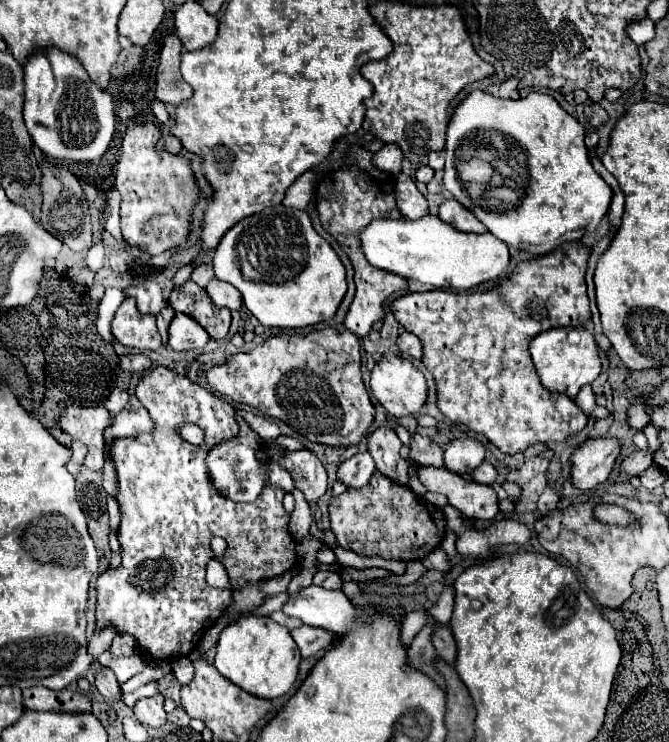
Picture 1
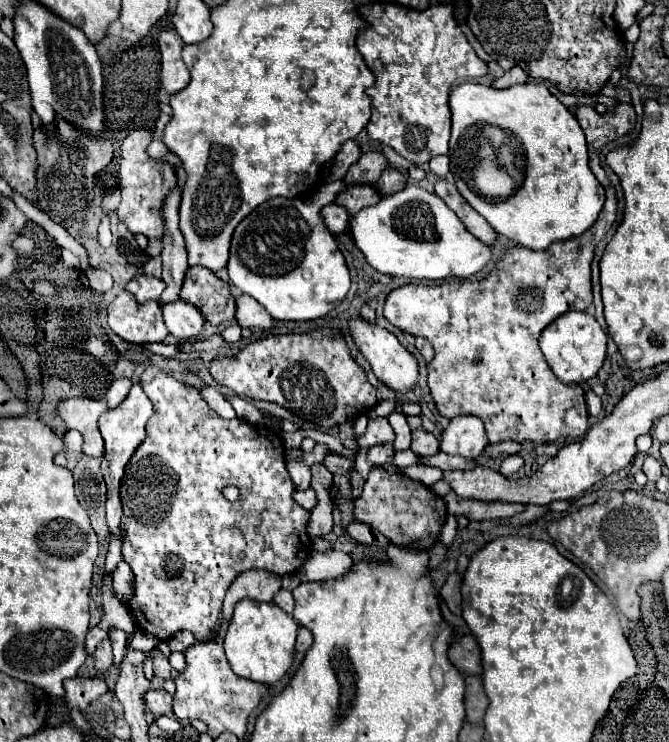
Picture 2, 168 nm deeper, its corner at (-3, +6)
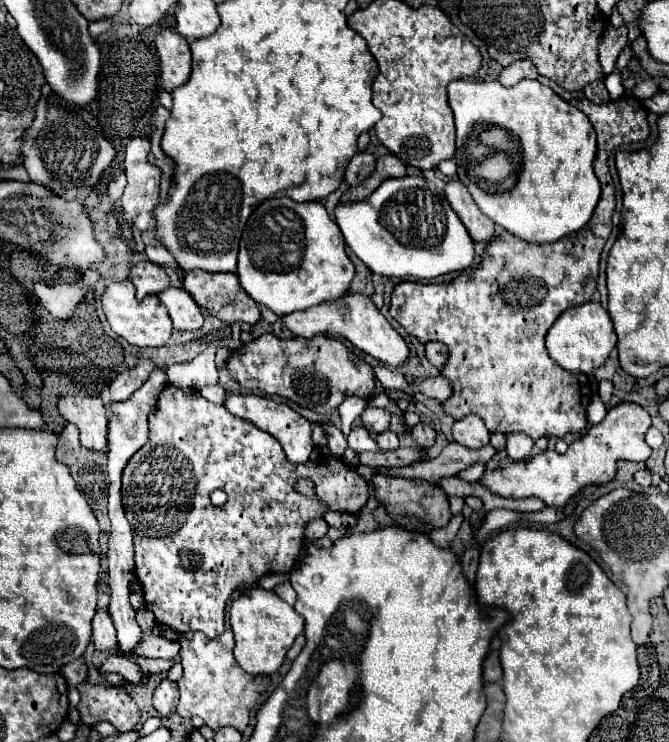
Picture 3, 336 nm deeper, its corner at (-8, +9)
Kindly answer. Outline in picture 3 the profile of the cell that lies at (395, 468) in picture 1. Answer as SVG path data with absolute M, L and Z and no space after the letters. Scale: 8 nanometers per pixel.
M366 408L362 412L362 424L372 432L372 434L382 434L388 430L390 426L390 412L388 410L380 410L380 408Z

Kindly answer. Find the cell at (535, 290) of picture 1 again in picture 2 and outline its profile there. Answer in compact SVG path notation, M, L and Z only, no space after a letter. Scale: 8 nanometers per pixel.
M617 103L615 109L605 111L603 115L595 111L591 105L581 105L575 113L581 129L585 131L589 147L589 165L595 173L597 181L603 185L607 199L599 219L579 237L553 243L547 251L531 251L527 247L509 247L505 255L497 261L493 271L481 281L453 281L443 285L403 285L393 289L387 295L383 315L385 319L399 327L401 331L425 337L435 347L435 359L427 365L427 383L431 389L431 397L437 405L437 411L447 417L459 415L475 415L485 423L485 431L489 443L499 443L503 439L513 441L557 441L561 437L581 439L589 427L589 413L585 405L585 395L579 385L565 385L561 383L551 367L547 365L541 352L538 339L541 331L559 315L567 311L585 311L593 297L591 297L591 261L597 243L605 237L605 233L615 223L615 209L617 197L615 189L611 187L601 163L599 155L601 149L625 135L635 125L635 109L631 103Z

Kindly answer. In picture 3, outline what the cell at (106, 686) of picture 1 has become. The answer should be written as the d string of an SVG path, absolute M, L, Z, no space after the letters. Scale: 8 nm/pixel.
M96 612L94 620L92 620L92 642L96 646L96 650L114 650L118 640L116 640L116 628L112 624L112 618L108 612Z

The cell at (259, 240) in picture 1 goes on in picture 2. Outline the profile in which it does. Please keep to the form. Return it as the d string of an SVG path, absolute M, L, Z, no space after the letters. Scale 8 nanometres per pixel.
M335 181L323 191L311 195L311 197L273 197L265 203L261 203L251 215L247 215L235 229L233 241L231 241L231 257L229 257L229 279L231 283L241 289L243 293L251 295L255 301L259 301L275 319L279 321L311 321L327 315L333 311L347 295L351 285L351 275L345 265L345 259L337 247L335 237L329 233L321 209L329 203L333 203L335 195L343 189L343 181Z

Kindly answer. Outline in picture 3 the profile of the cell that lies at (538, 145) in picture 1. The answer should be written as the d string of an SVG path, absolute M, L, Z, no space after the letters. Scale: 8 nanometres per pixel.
M456 80L448 84L448 104L456 120L456 144L458 148L466 148L468 160L474 160L472 156L476 152L488 152L476 150L486 148L476 140L480 128L500 124L510 134L516 132L516 136L520 136L523 163L518 182L512 190L502 194L486 192L474 182L468 184L468 176L464 178L474 202L494 224L534 244L556 242L588 224L600 200L600 180L592 168L596 132L578 108L564 102L552 88L538 80L522 80L512 88L506 88L496 80Z

